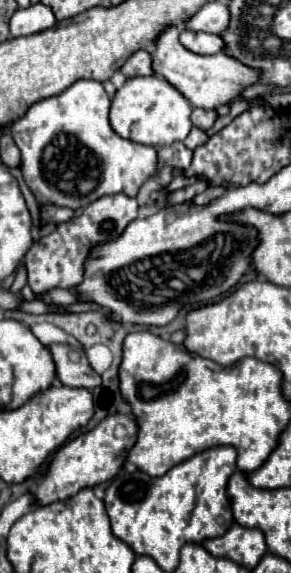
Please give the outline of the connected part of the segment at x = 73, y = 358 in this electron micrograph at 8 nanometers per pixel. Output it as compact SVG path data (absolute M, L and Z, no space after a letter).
M54 344L48 350L56 364L56 376L64 386L92 390L100 384L100 376L90 368L84 350L72 348L70 344Z

